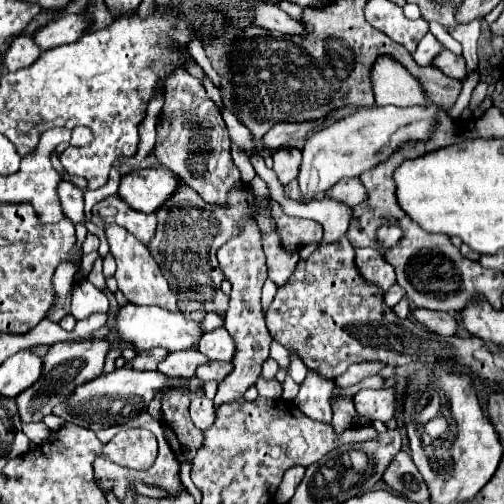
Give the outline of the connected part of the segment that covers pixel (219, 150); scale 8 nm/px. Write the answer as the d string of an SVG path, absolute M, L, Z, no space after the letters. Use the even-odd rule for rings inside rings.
M175 70L167 80L163 118L157 128L155 158L213 206L227 206L229 192L243 184L239 168L231 158L229 132L219 108L207 96L203 84L185 70Z

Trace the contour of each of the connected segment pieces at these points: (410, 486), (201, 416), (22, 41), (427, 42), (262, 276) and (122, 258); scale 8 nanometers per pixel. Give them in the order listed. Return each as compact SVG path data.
M399 452L395 462L391 462L389 470L383 474L383 482L395 490L397 494L413 500L413 502L427 502L429 500L429 488L423 482L421 472L413 464L411 456L407 452Z
M195 396L193 402L191 402L191 420L193 424L199 428L199 430L207 430L213 426L215 422L215 406L209 398L205 396Z
M21 34L9 44L5 52L5 66L9 72L15 72L31 66L39 56L41 56L41 48L35 44L35 40L27 34Z
M429 32L417 46L417 50L413 52L413 60L419 64L419 66L427 66L431 64L431 60L441 52L441 44L435 40L435 36Z
M249 218L245 222L245 226L241 228L241 234L237 238L227 240L219 248L217 258L219 258L225 278L233 284L233 296L229 298L229 308L225 314L225 328L237 346L237 354L233 358L235 368L229 374L229 378L225 378L225 382L221 382L217 396L213 400L215 406L221 406L223 402L241 398L247 392L247 388L251 388L257 382L257 378L261 376L261 368L263 368L265 360L269 358L271 334L265 326L265 318L261 312L261 288L263 288L263 282L267 280L267 266L265 266L265 254L261 248L261 232L253 218Z
M105 224L105 236L111 248L111 254L117 262L117 272L115 280L119 284L119 290L131 304L139 306L161 306L165 310L177 310L177 298L171 292L165 276L161 274L159 264L153 260L149 248L141 244L133 234L129 234L123 226L119 224Z

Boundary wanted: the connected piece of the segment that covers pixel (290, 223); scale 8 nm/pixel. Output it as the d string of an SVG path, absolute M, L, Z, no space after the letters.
M269 200L267 206L273 212L273 218L277 222L277 234L281 236L281 242L287 250L297 250L297 248L301 250L303 246L323 238L323 230L319 230L321 228L319 222L305 218L291 218L281 210L279 202L275 200Z

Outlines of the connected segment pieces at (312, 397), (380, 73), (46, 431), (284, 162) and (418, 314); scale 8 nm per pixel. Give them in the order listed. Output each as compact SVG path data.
M309 372L293 402L311 420L331 422L329 396L333 394L333 386L335 386L333 380L323 380L319 374Z
M379 58L377 66L371 70L371 82L375 90L377 106L425 106L425 94L417 86L417 78L409 78L409 72L403 66L397 66L393 58Z
M43 422L23 424L22 430L29 440L38 445L47 441L51 434L51 430Z
M281 148L273 152L273 170L283 186L297 178L301 166L301 152L297 148Z
M415 308L411 312L419 324L425 324L431 332L435 332L439 336L457 334L457 320L449 312L433 312L433 310L421 310L421 308Z

